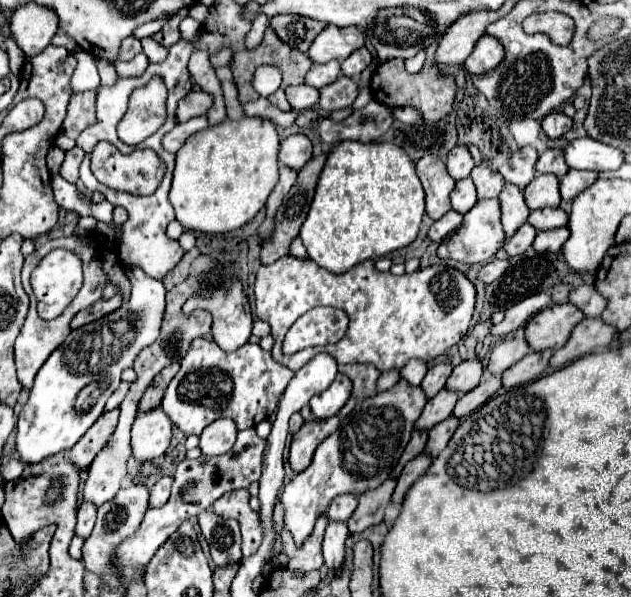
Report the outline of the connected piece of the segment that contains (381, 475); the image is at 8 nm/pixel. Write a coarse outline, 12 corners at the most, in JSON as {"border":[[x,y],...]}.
{"border":[[401,379],[359,403],[283,487],[295,545],[337,495],[377,489],[425,401]]}

